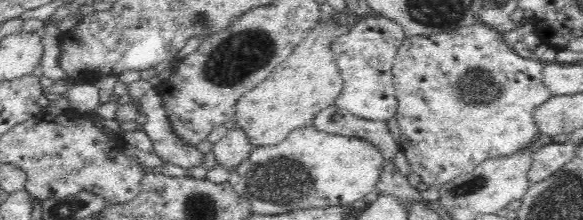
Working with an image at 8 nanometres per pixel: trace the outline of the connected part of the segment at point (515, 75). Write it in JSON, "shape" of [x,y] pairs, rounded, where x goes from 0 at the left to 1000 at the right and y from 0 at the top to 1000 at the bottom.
{"shape":[[[816,100],[806,118],[794,118],[784,141],[696,173],[684,214],[672,309],[674,386],[678,386],[679,445],[683,459],[683,500],[676,536],[683,545],[688,595],[686,673],[695,695],[708,791],[715,791],[715,800],[722,805],[724,827],[751,864],[760,836],[780,818],[784,800],[811,782],[811,768],[822,755],[830,727],[873,709],[889,682],[907,668],[914,636],[921,632],[926,614],[921,559],[914,536],[914,509],[949,436],[942,400],[938,400],[938,386],[931,373],[931,318],[933,286],[928,273],[918,259],[909,268],[887,250],[877,205],[864,191],[859,150],[840,132],[823,100]]]}

